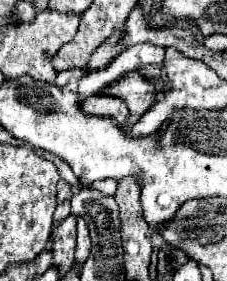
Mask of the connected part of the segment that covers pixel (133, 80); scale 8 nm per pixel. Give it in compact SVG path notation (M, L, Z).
M137 72L121 76L113 84L109 84L103 94L125 100L129 108L129 119L121 127L127 132L155 104L155 94L151 94L151 82L143 80Z

